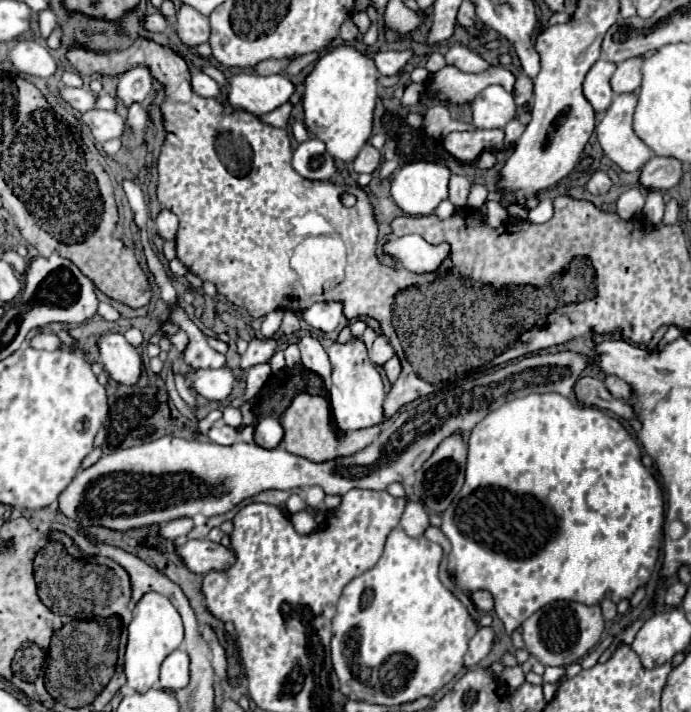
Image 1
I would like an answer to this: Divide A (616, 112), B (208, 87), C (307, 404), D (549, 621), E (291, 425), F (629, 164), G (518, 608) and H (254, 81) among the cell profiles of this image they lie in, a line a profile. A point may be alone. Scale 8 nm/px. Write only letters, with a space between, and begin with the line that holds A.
A F
B
C E
D
G
H

